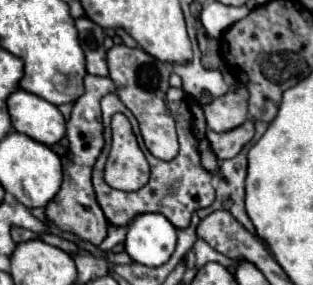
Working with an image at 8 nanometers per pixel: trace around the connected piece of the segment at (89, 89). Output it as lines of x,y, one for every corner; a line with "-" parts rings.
86,76
84,78
84,86
86,92
76,100
74,110
70,120
66,122
66,136
70,140
70,150
66,156
62,156
62,168
64,168
64,182
60,192
54,196
52,204
46,206
46,216
60,226
60,230
72,232
88,242
92,242
94,246
98,246
104,238
106,238
106,230
108,230
108,222
96,202
94,196
94,188
92,188
92,166
96,162
96,158
100,156
100,150
104,148
104,136
102,136
102,124
94,118
102,118
100,112
100,100
114,92
116,86
110,78
100,78
100,76

